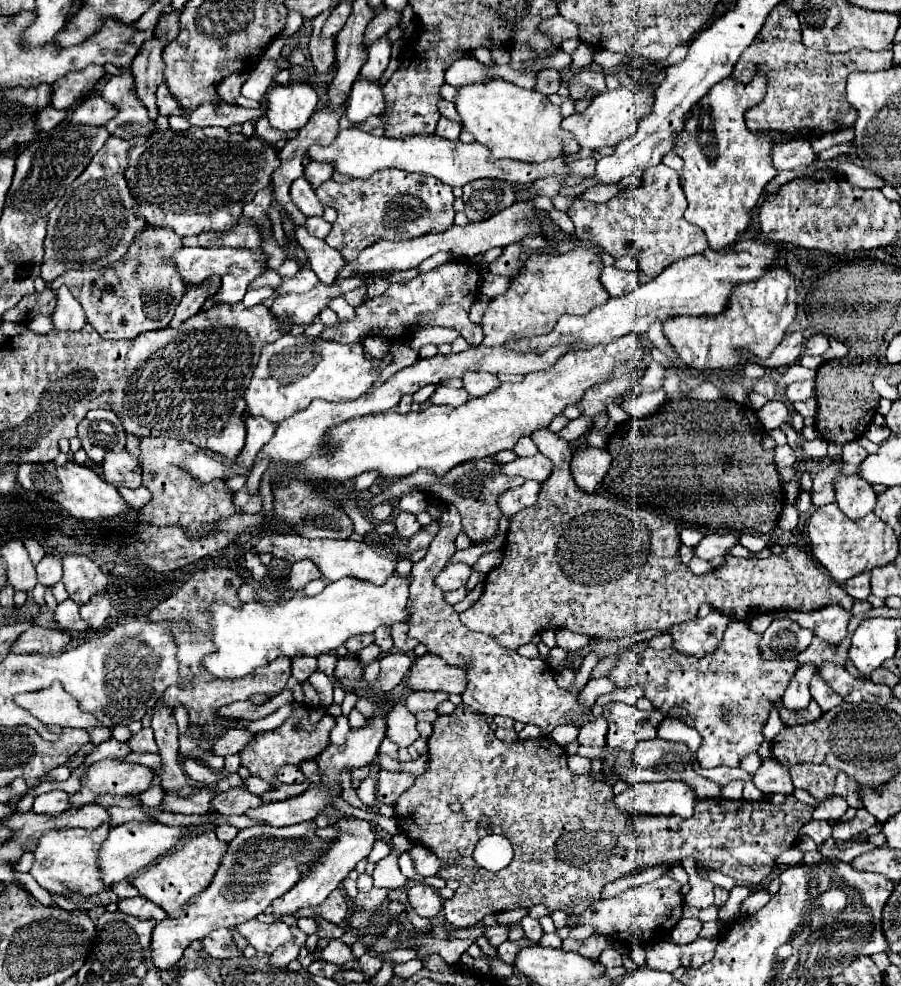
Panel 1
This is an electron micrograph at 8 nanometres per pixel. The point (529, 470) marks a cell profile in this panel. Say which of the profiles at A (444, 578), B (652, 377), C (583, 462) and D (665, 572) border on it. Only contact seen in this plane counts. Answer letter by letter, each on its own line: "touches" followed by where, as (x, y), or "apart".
A: apart
B: apart
C: apart
D: touches (550, 460)

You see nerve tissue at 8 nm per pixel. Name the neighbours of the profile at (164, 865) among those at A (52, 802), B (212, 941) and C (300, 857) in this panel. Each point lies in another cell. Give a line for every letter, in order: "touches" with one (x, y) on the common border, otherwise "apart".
A: apart
B: apart
C: touches (205, 888)

